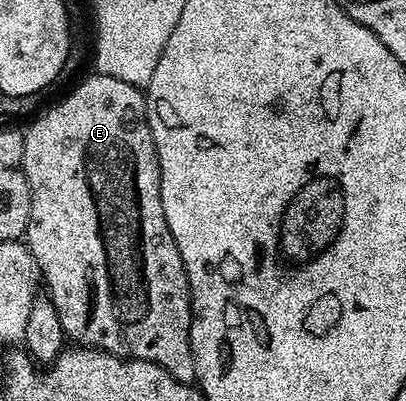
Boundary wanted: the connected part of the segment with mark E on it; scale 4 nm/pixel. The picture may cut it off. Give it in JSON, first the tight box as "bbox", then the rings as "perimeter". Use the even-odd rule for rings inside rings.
{"bbox":[22,72,196,384],"perimeter":[[[95,72],[92,73],[92,78],[87,78],[68,98],[60,100],[56,106],[51,106],[31,127],[26,127],[25,130],[25,160],[22,164],[22,172],[28,180],[28,188],[31,193],[31,207],[29,208],[27,231],[25,233],[25,245],[31,252],[32,258],[35,259],[35,265],[38,273],[41,275],[41,282],[47,285],[45,290],[46,297],[51,299],[51,303],[57,308],[59,319],[61,320],[61,328],[64,335],[72,343],[85,346],[88,348],[98,348],[100,350],[108,350],[111,354],[122,355],[124,351],[132,358],[140,358],[146,362],[157,364],[161,368],[165,368],[165,372],[169,372],[179,382],[188,384],[196,381],[195,376],[195,361],[193,360],[193,352],[191,351],[191,285],[187,283],[187,273],[185,272],[185,264],[181,260],[181,252],[177,248],[177,244],[173,240],[173,236],[169,232],[169,224],[165,220],[165,208],[161,208],[161,184],[159,183],[159,161],[155,155],[155,145],[153,144],[153,136],[151,129],[147,123],[147,100],[144,91],[140,87],[133,84],[125,84],[125,80],[117,80],[113,76],[105,76],[104,74]]]}

